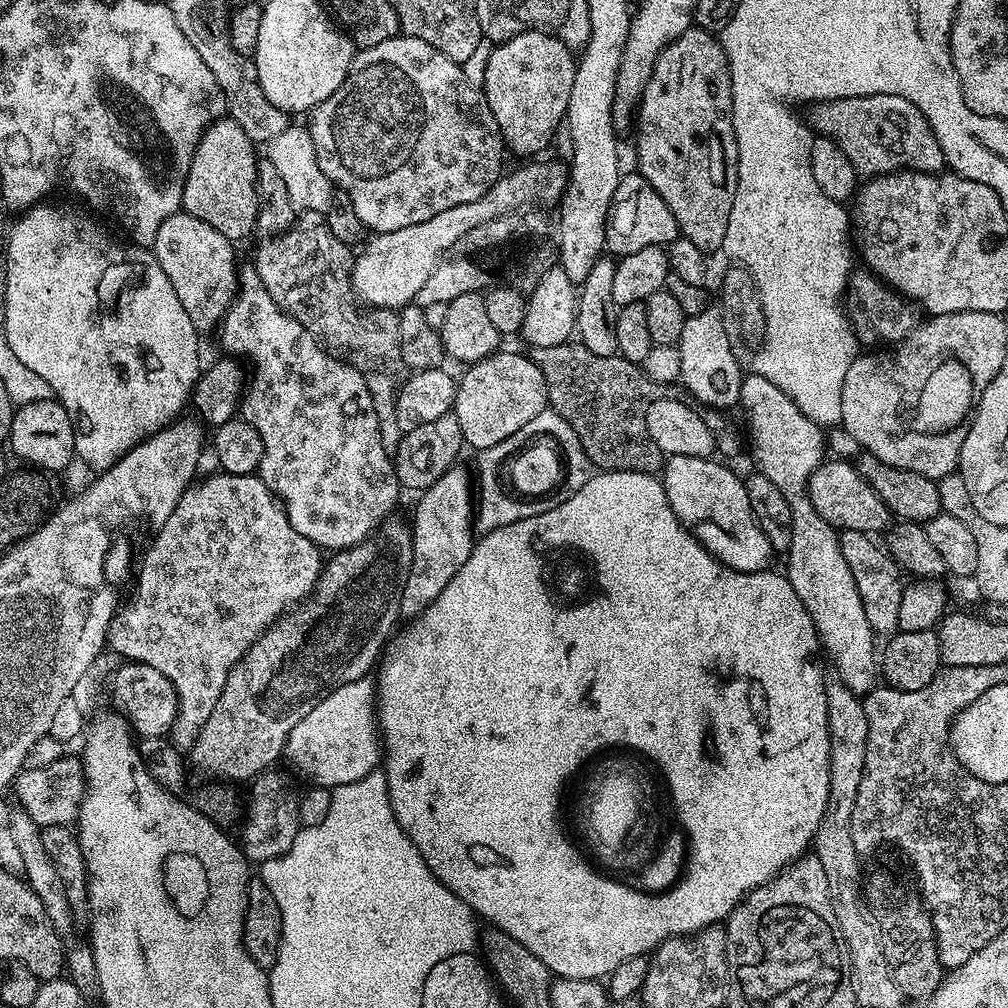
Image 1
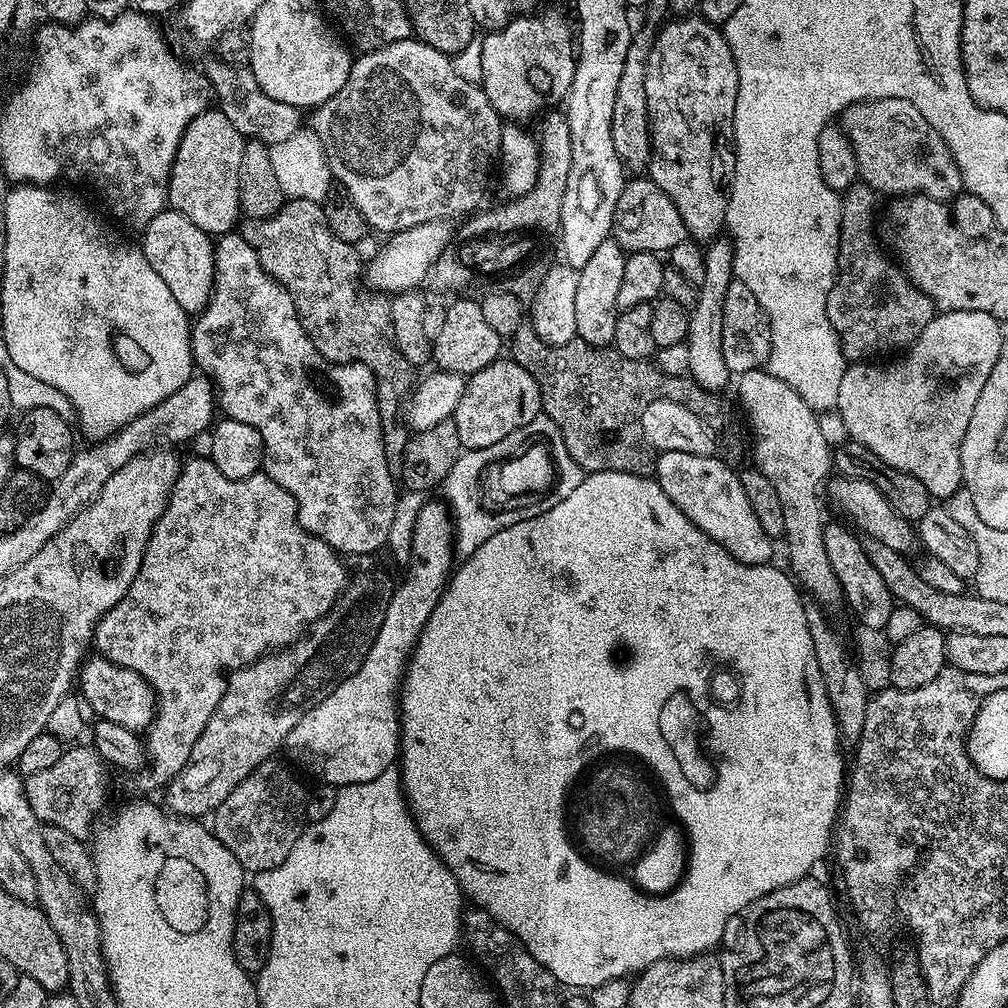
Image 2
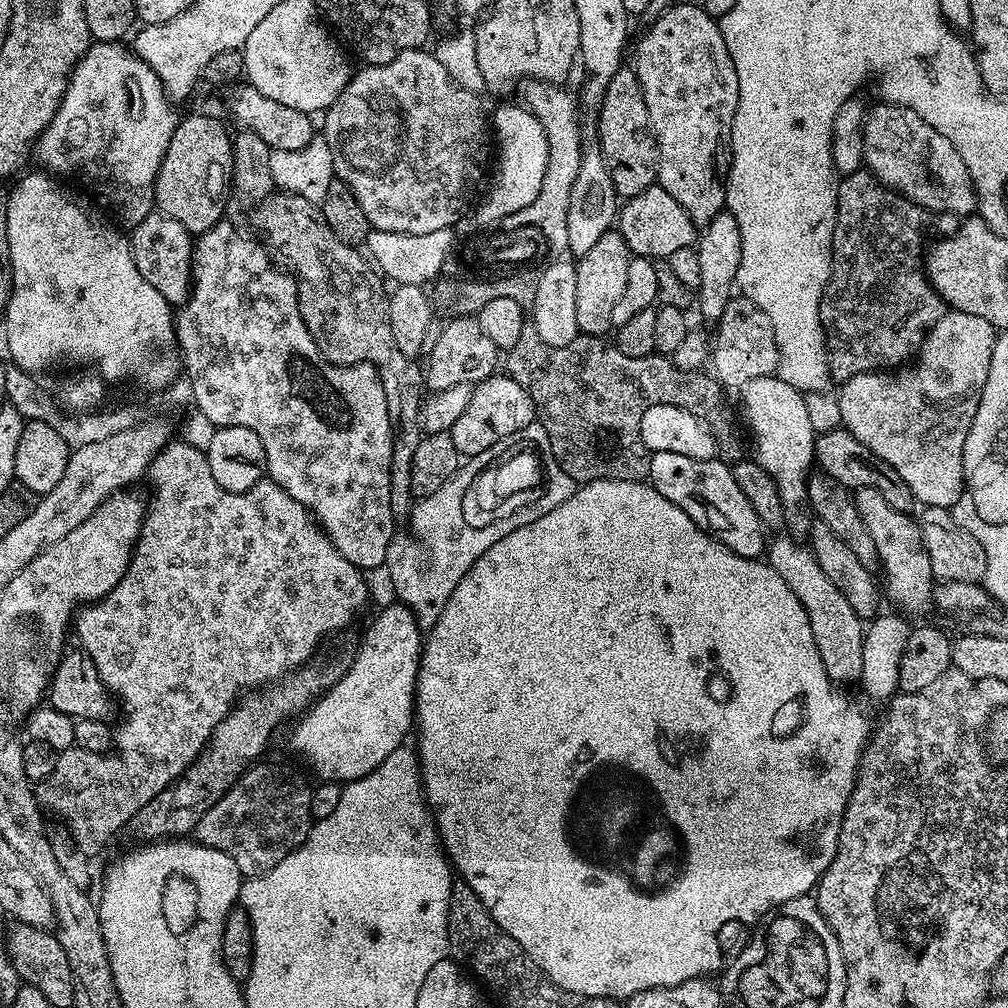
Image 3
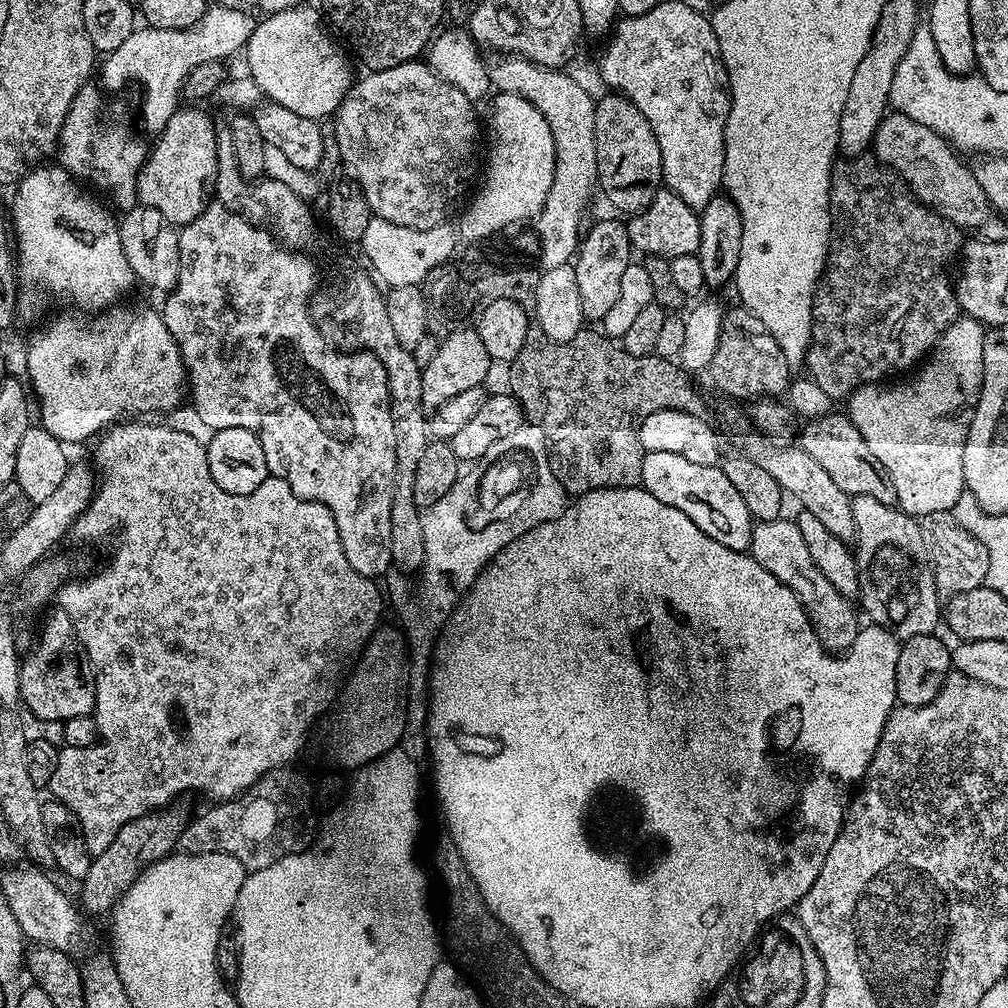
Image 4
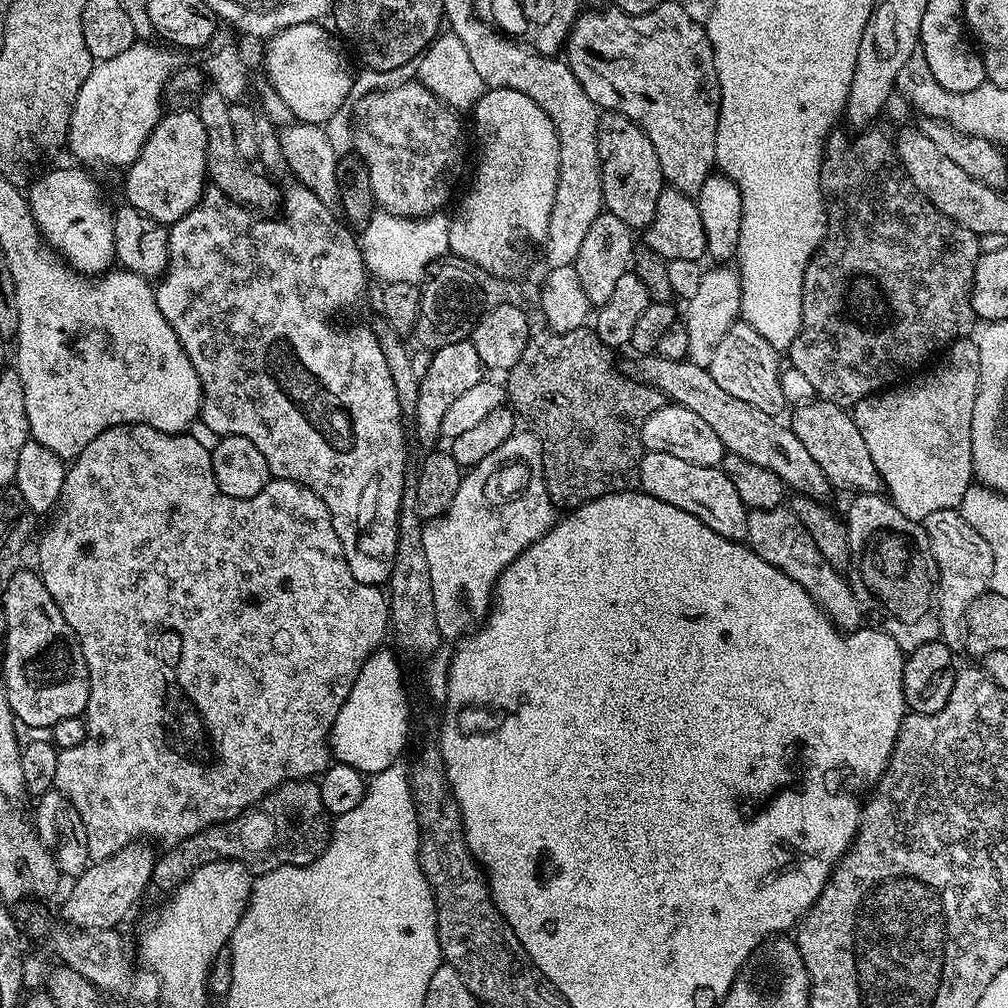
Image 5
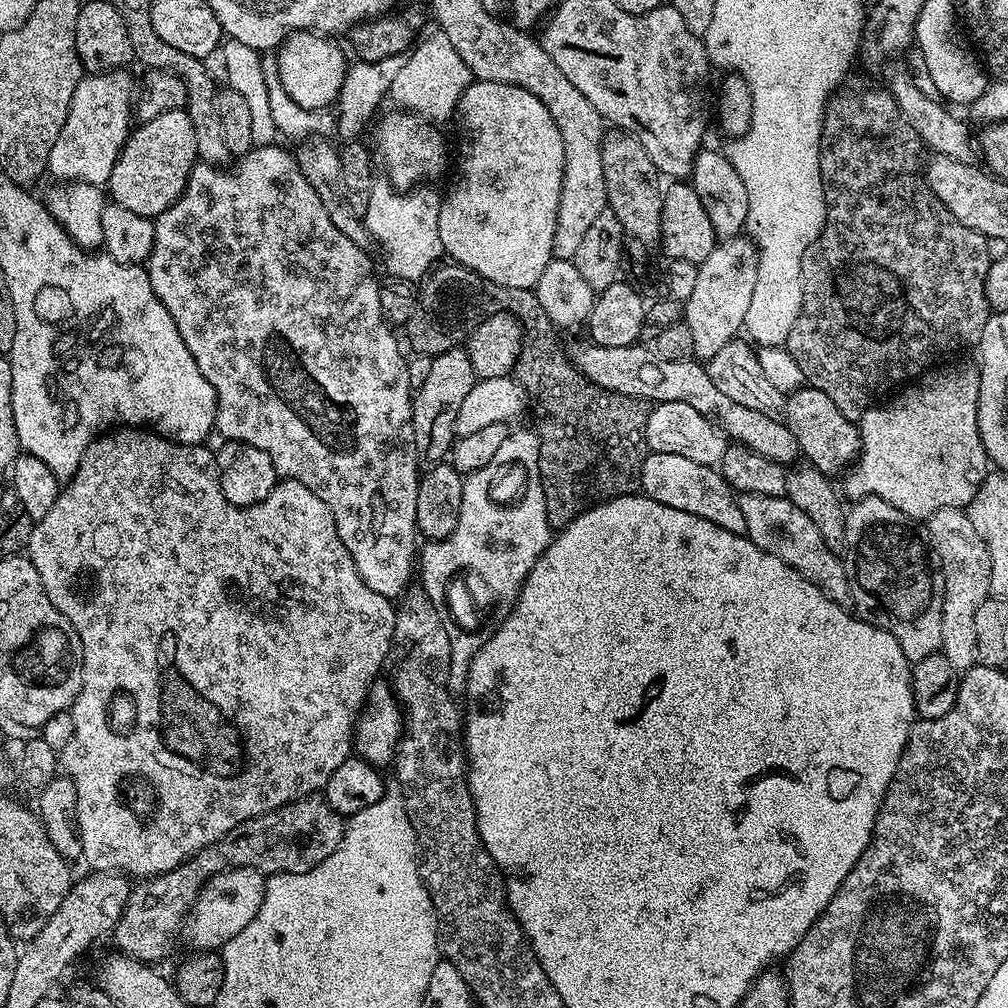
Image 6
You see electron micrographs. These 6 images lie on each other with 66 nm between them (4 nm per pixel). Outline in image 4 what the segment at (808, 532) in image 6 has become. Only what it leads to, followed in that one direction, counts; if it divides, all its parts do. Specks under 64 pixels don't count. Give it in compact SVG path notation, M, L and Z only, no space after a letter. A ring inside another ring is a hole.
M781 518L753 523L750 555L759 564L766 566L766 570L770 570L770 574L774 574L778 582L790 586L790 590L796 592L796 597L808 611L820 641L829 652L843 654L853 647L855 640L857 643L861 639L862 623L860 624L859 618L856 617L857 605L849 597L840 594L826 578L826 574L822 574L822 570L814 564L814 557L810 554L810 549L802 538L802 530L798 530L795 519Z

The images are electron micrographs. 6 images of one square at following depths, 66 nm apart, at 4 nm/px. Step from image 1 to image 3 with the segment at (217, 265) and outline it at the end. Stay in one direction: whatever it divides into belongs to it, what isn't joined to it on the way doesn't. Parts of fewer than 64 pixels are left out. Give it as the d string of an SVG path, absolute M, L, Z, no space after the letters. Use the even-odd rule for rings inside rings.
M154 210L131 229L130 247L138 266L138 274L142 274L142 278L146 278L146 282L150 282L150 286L154 286L158 294L162 294L162 298L166 298L173 306L187 302L192 286L194 240L186 226L182 226L182 222Z

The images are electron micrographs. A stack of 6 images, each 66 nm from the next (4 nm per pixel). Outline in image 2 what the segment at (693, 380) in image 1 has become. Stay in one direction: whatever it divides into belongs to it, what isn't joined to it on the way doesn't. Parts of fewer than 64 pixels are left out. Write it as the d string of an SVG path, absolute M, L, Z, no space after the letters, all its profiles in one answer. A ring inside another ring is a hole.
M717 238L704 248L706 260L706 278L698 285L696 304L690 309L688 317L687 345L690 350L690 366L688 375L698 382L707 392L725 391L730 373L726 366L726 358L722 358L722 302L726 298L726 290L730 290L730 282L734 279L734 250L731 239Z

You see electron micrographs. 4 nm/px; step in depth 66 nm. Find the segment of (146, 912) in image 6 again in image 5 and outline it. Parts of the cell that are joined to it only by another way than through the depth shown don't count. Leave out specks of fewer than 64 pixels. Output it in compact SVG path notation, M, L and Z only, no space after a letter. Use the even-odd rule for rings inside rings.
M315 779L287 780L268 793L254 808L249 808L223 824L211 824L198 834L169 847L157 859L151 887L171 889L188 875L215 860L237 860L253 873L278 870L278 866L302 866L317 860L326 850L330 817L322 806L320 785Z

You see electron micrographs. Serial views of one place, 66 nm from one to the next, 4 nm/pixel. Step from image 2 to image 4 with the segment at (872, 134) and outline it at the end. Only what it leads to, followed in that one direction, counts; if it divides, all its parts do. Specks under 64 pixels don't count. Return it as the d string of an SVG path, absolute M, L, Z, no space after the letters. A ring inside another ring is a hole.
M889 111L872 135L871 151L879 163L897 172L908 183L908 189L927 208L954 222L961 230L977 230L989 223L990 205L971 167L943 137L921 122L914 121L904 113Z

